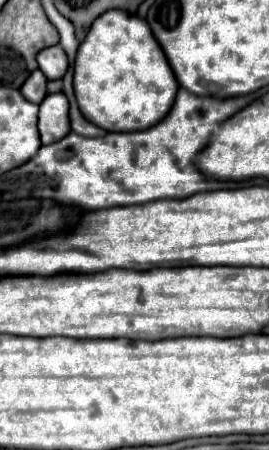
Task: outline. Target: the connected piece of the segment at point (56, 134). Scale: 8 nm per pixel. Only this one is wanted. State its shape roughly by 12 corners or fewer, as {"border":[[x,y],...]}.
{"border":[[61,92],[39,104],[43,146],[69,134],[69,102]]}

